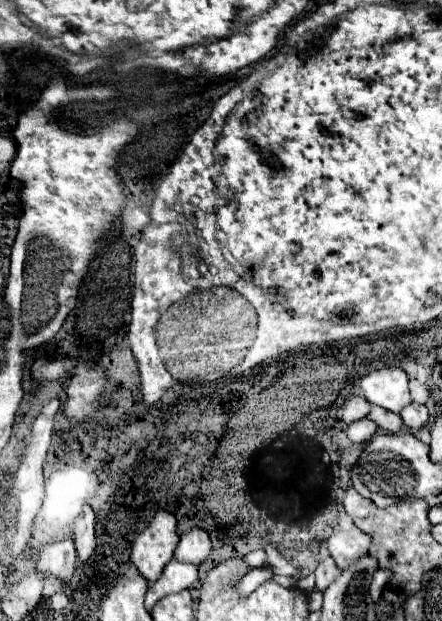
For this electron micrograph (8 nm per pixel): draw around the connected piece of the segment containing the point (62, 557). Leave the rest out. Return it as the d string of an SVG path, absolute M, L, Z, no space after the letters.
M64 538L42 548L40 558L38 558L40 572L48 572L68 582L72 578L74 568L76 568L76 548L74 548L72 538Z

